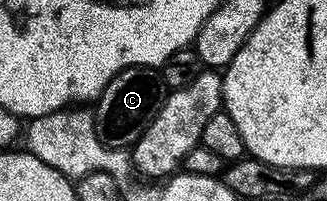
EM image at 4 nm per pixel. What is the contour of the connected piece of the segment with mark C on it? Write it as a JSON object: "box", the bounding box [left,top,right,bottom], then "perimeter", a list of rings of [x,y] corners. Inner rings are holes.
{"box":[92,63,167,150],"perimeter":[[[137,63],[128,67],[130,69],[125,69],[122,73],[114,72],[101,96],[96,98],[97,109],[92,110],[93,125],[97,129],[99,139],[112,149],[132,150],[143,131],[151,127],[155,115],[159,115],[167,96],[166,87],[161,82],[160,72],[156,68],[142,67]]]}

